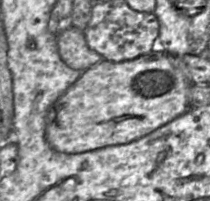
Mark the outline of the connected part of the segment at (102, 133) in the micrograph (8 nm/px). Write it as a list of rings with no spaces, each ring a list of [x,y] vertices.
[[[160,48],[133,60],[103,60],[82,72],[81,77],[52,105],[47,115],[46,140],[54,150],[67,154],[136,141],[190,109],[188,91],[191,84],[177,66],[177,56]]]

